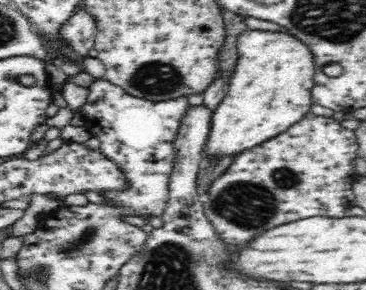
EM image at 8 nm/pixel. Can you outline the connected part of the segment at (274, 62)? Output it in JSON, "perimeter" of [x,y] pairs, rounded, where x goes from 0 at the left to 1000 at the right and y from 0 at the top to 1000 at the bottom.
{"perimeter":[[[678,100],[648,128],[650,214],[623,279],[615,338],[593,362],[577,407],[574,466],[560,500],[560,534],[590,548],[601,534],[650,534],[694,500],[784,452],[842,397],[855,348],[861,217],[858,186],[787,107],[710,107]]]}

